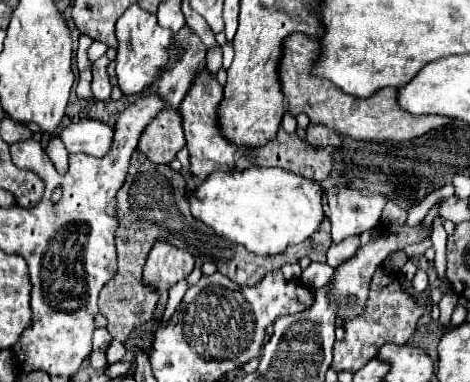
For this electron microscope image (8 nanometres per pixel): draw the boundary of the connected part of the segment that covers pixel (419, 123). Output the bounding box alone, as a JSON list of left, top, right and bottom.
[279,33,453,141]

